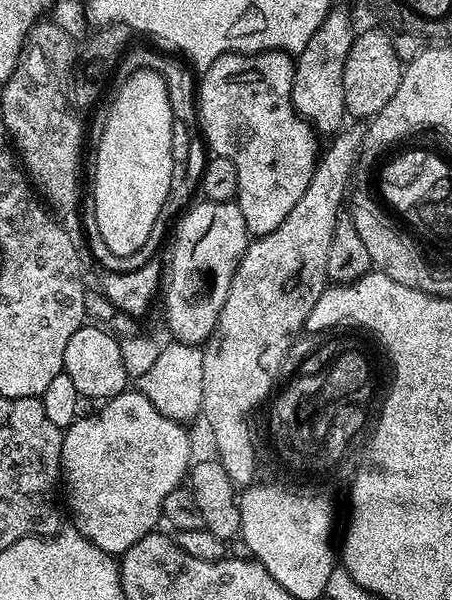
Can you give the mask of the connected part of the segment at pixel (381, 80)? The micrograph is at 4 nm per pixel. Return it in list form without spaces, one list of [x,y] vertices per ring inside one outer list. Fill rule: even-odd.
[[[374,28],[356,36],[353,47],[349,47],[349,59],[345,59],[345,107],[351,119],[376,117],[381,107],[393,99],[403,78],[405,63],[397,55],[394,40],[382,28]]]

